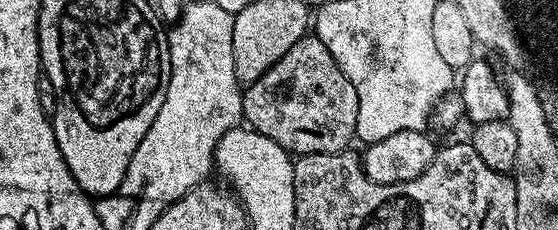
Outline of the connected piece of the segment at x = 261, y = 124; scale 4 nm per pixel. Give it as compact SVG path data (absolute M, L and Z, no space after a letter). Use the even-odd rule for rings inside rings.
M308 35L293 43L269 71L242 90L243 121L273 139L286 153L341 153L355 137L357 91L321 39Z

